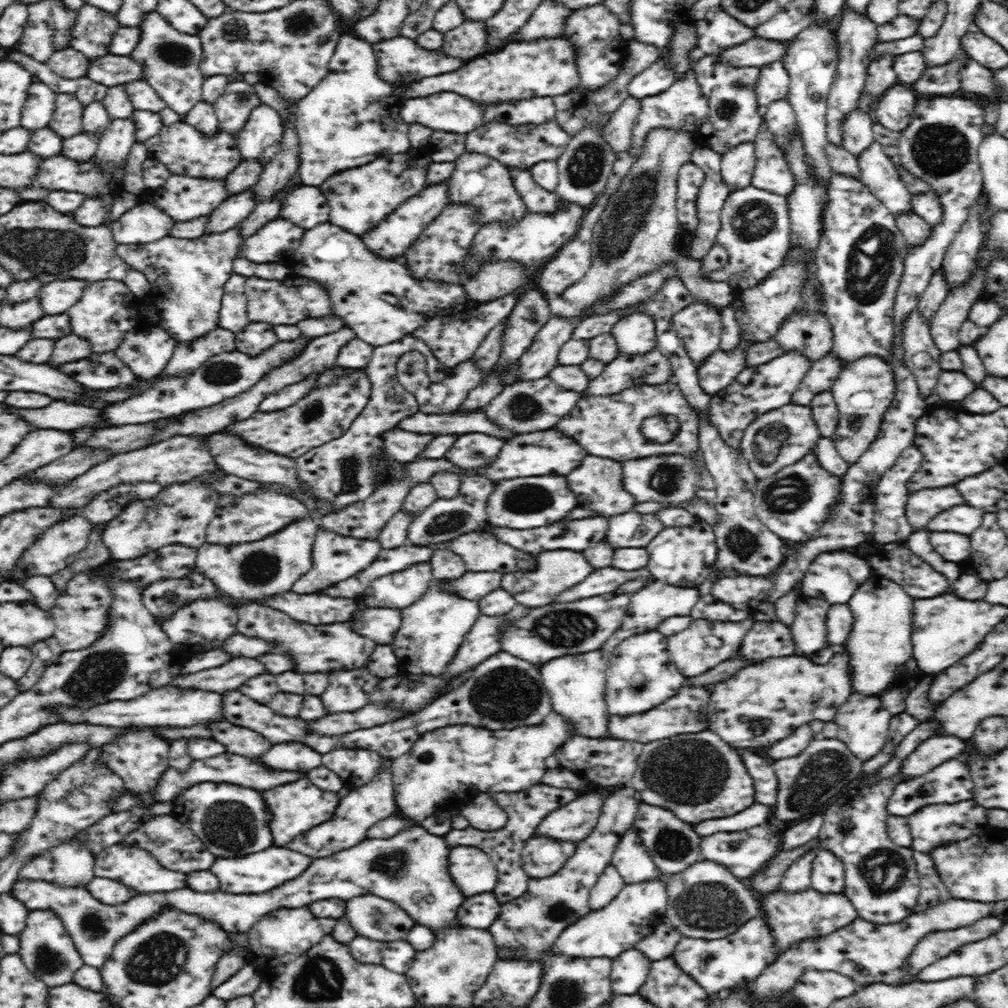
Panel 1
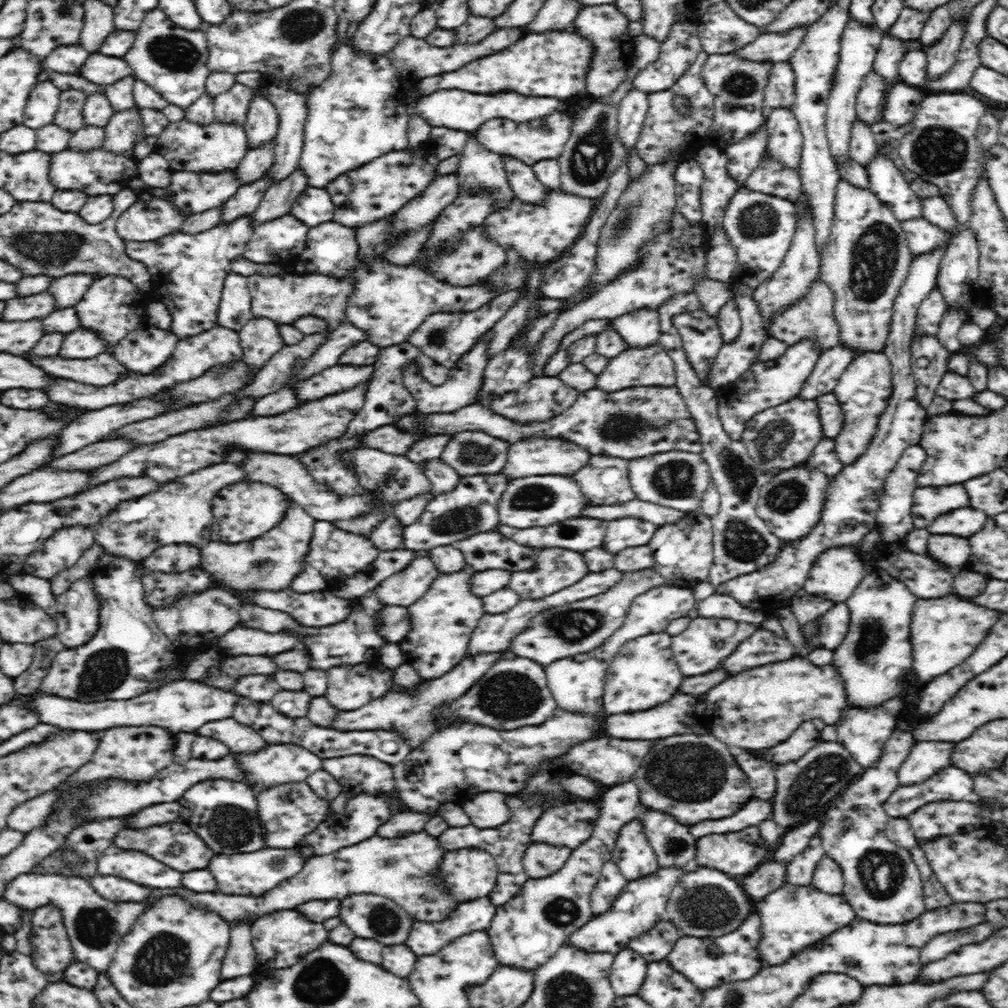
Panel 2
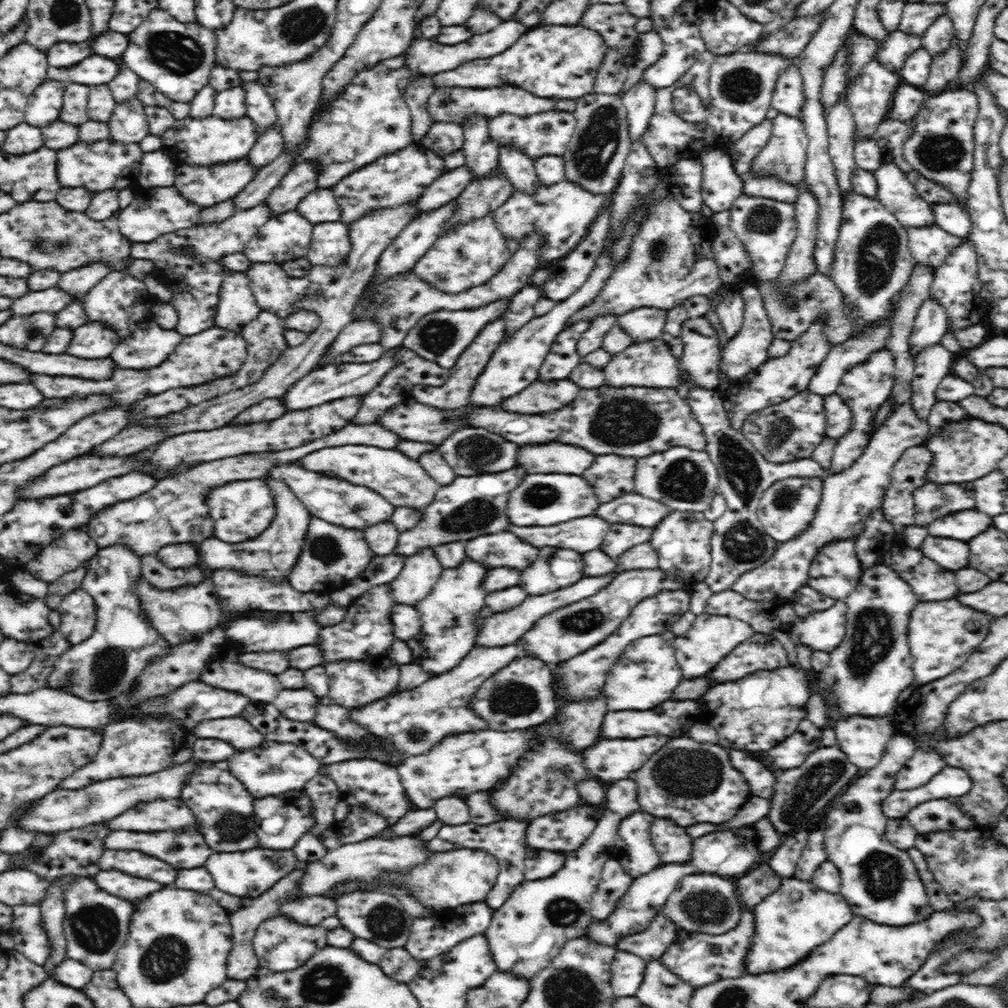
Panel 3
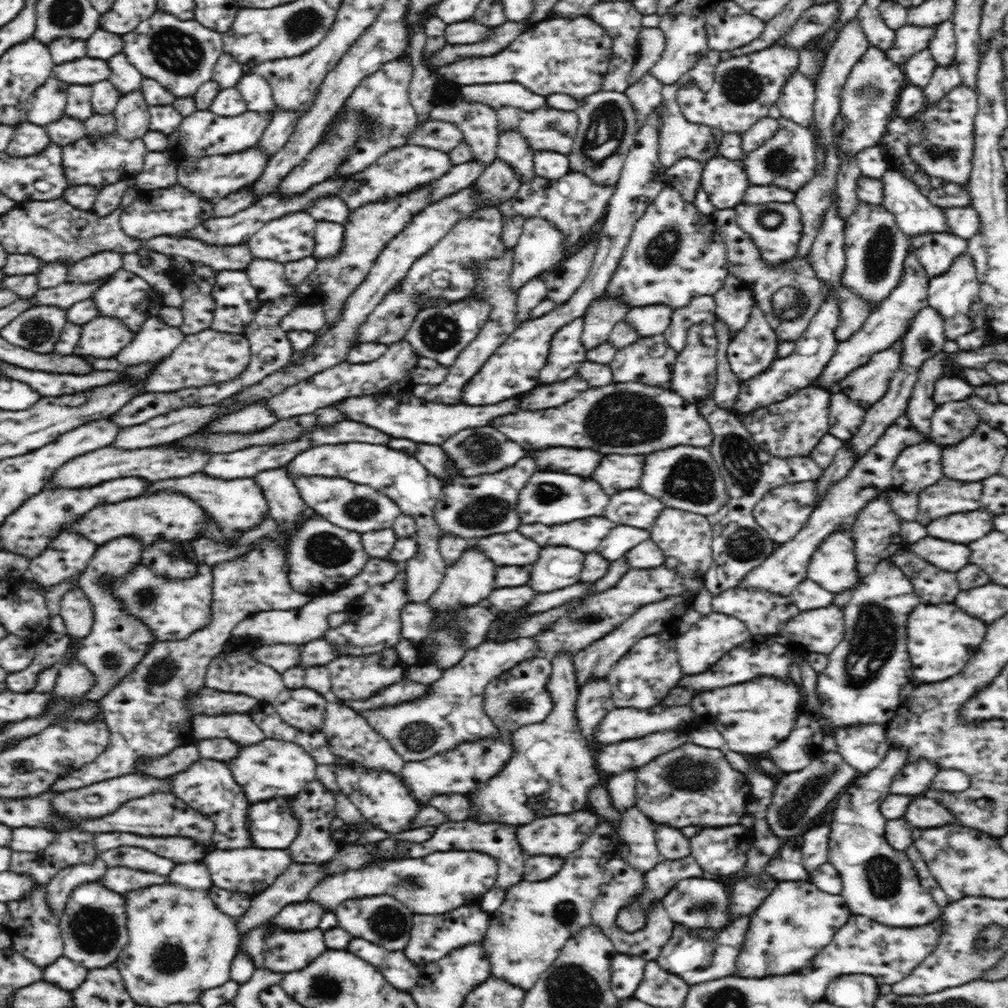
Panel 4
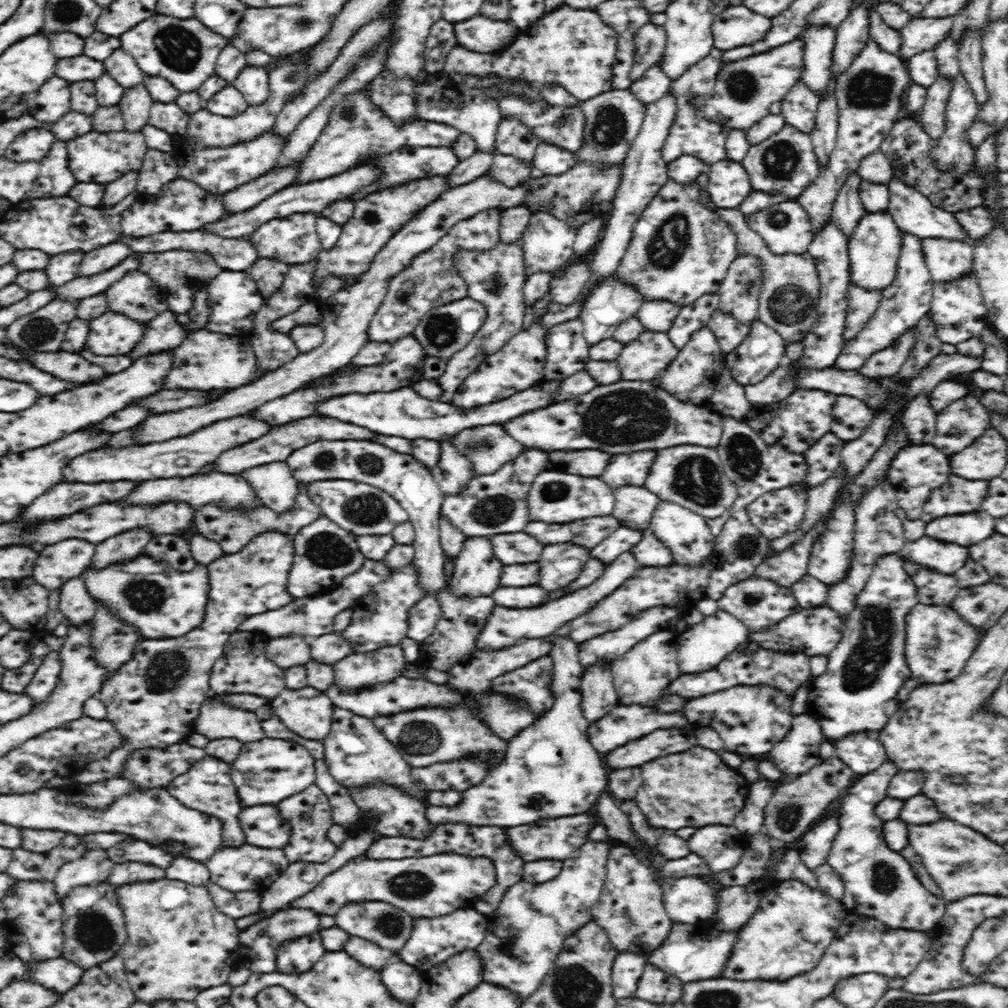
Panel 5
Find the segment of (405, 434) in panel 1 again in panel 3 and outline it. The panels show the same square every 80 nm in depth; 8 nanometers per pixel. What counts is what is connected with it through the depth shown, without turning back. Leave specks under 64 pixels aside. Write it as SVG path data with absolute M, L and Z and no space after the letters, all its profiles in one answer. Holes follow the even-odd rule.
M346 424L340 432L330 434L328 438L316 438L308 444L290 448L290 450L274 450L274 452L250 452L238 456L226 457L212 462L196 465L183 473L172 477L158 479L156 486L147 493L130 500L123 500L96 512L89 525L83 529L90 534L102 549L112 544L127 544L129 549L138 556L156 553L166 544L182 544L194 542L200 544L202 540L213 536L216 522L211 518L206 506L206 494L216 486L224 486L236 480L264 479L267 472L280 463L298 461L302 456L320 450L324 446L344 446L344 444L366 444L366 446L380 446L380 448L398 448L402 437L396 435L378 424Z

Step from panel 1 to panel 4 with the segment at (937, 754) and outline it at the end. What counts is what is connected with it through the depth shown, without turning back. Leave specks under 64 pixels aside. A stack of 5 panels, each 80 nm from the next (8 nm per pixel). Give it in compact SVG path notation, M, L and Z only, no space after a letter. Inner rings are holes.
M928 759L907 762L906 766L894 777L890 793L919 795L924 792L924 788L929 788L928 784L932 782L939 770L938 764Z

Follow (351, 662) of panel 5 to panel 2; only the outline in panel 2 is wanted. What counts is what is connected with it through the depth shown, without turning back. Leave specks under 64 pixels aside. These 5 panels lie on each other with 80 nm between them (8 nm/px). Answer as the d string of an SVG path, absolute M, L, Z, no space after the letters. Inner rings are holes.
M373 655L370 659L364 660L362 664L354 666L336 666L330 668L328 674L328 692L326 698L328 702L338 708L338 710L353 711L361 706L367 705L370 701L376 700L384 696L394 683L393 673L388 672L386 667L383 667L377 655Z

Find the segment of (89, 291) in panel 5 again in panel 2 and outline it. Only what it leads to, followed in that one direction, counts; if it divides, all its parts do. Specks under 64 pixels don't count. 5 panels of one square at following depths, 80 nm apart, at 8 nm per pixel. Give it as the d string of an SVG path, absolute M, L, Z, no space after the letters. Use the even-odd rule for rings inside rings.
M48 291L32 296L14 297L6 300L1 318L5 322L23 322L44 319L56 310L54 298Z

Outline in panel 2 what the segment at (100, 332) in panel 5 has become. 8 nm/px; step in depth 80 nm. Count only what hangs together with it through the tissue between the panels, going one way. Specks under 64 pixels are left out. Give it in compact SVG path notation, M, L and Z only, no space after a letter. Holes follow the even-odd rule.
M78 327L64 337L58 355L62 358L87 359L108 350L110 346L95 332Z

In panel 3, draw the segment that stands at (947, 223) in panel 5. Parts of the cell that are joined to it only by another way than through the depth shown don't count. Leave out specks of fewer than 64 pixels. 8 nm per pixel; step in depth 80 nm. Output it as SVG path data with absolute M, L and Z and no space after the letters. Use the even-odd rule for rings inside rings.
M885 160L873 172L877 182L877 199L900 221L906 230L937 225L931 203L926 202L900 167Z

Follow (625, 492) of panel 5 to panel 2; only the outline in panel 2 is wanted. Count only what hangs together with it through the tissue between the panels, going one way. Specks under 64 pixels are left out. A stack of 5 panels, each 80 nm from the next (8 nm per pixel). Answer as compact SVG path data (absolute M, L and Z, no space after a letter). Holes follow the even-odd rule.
M635 497L622 504L614 506L590 506L588 516L600 518L600 520L612 522L620 518L636 518L644 522L650 522L657 528L670 524L677 524L685 518L685 512L660 506L652 502L640 500Z

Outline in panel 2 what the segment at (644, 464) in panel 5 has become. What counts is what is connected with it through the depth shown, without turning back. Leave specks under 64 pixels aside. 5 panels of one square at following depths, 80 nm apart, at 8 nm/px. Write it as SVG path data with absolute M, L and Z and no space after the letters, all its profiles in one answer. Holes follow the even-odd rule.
M591 456L590 464L573 474L586 502L594 506L622 504L636 496L628 486L628 460Z

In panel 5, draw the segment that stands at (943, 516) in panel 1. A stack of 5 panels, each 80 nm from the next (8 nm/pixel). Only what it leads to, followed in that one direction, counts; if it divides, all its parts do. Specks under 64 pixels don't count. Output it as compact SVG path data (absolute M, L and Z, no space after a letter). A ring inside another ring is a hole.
M988 512L944 516L932 520L926 526L926 536L942 542L956 542L962 546L978 544L990 534L994 534L994 518Z

